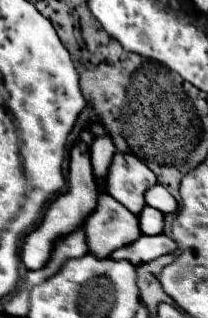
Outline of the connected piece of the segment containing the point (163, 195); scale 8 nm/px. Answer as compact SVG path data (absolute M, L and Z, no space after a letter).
M160 184L152 186L152 188L146 192L144 200L146 200L148 206L160 210L162 214L168 214L168 212L174 212L174 210L176 210L176 200L174 200L172 194L170 194L164 186L160 186Z

